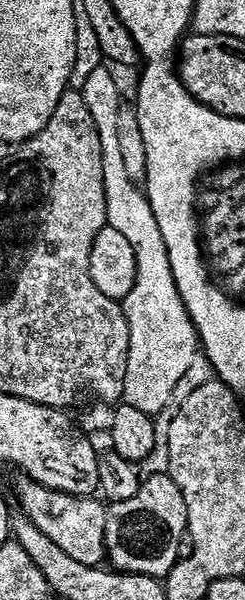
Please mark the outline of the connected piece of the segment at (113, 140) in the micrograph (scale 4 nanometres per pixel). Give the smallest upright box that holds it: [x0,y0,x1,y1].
[80,68,200,415]

